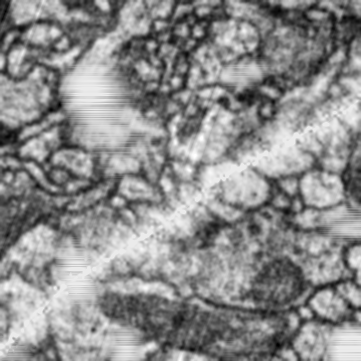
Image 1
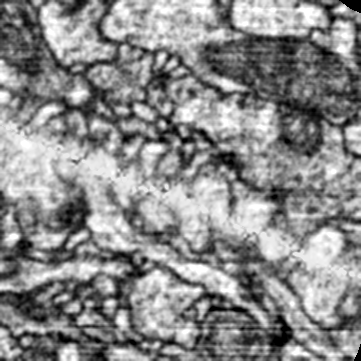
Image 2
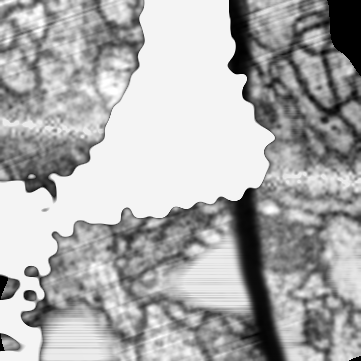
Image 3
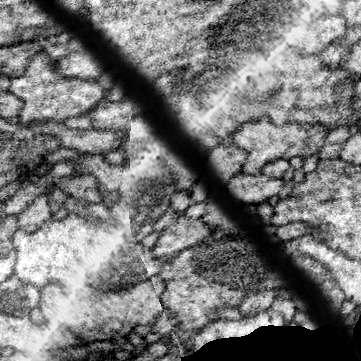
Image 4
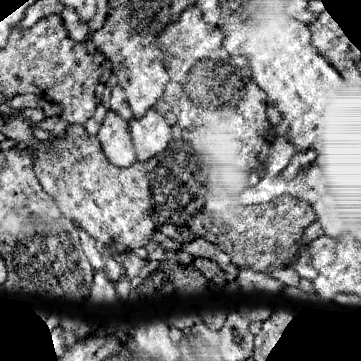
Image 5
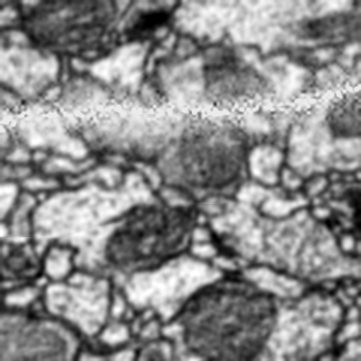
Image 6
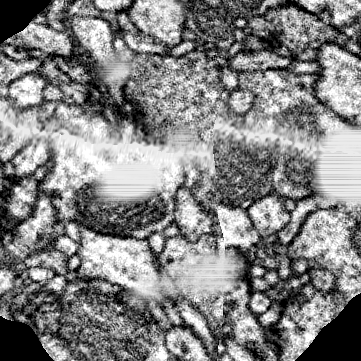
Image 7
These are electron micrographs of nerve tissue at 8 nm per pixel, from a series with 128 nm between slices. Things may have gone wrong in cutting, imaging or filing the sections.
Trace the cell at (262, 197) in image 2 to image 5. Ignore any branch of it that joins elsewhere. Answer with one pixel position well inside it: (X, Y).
(140, 8)

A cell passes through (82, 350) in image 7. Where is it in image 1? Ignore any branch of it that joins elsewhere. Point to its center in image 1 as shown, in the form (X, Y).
(213, 62)

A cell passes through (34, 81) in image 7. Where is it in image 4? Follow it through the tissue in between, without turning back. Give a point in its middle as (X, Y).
(31, 219)

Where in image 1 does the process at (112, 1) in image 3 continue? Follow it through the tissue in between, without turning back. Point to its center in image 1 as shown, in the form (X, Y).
(318, 188)

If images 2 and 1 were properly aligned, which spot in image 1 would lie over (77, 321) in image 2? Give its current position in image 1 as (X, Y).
(145, 3)

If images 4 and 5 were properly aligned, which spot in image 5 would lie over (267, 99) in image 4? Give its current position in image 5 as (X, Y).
(179, 68)

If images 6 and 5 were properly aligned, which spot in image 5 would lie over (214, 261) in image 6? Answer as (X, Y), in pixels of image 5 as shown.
(103, 252)

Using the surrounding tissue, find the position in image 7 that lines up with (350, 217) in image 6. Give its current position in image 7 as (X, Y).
(269, 293)

